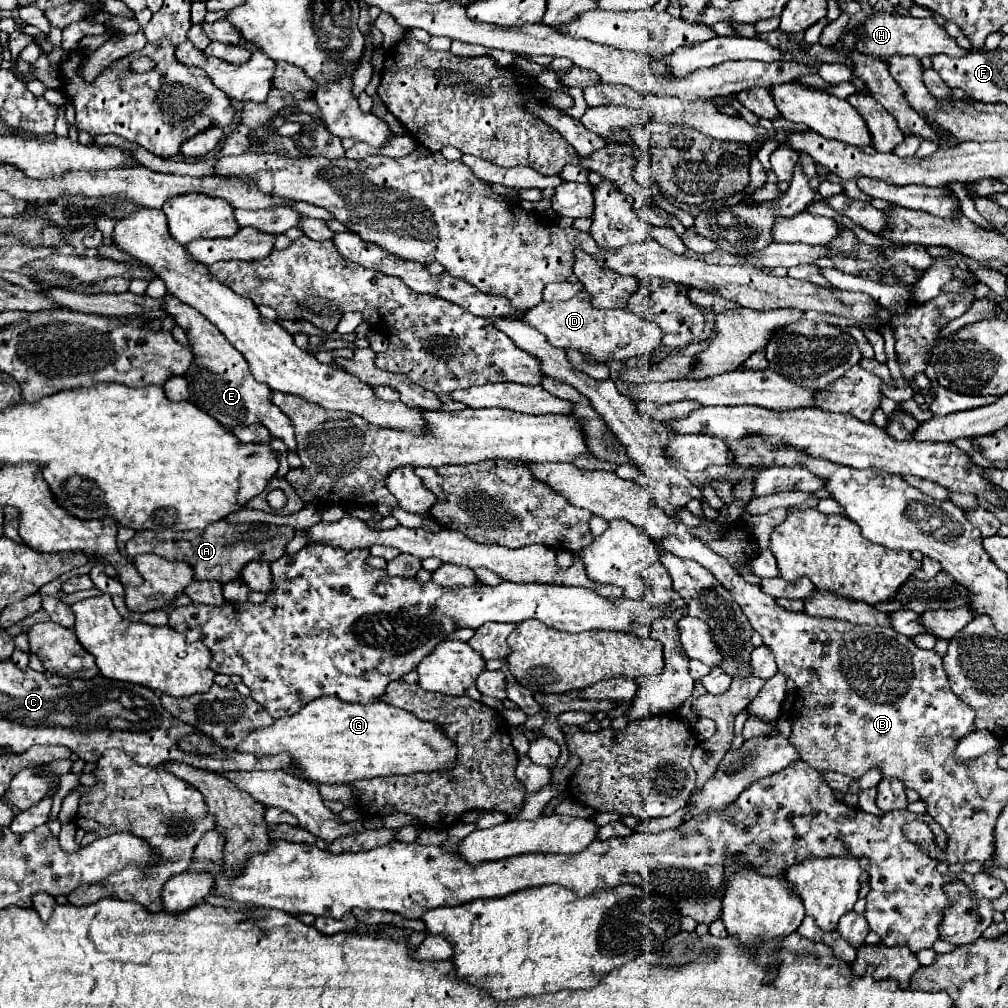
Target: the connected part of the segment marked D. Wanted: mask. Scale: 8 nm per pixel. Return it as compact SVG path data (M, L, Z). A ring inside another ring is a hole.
M580 291L568 301L548 303L542 301L538 307L526 311L524 321L538 329L548 343L562 349L578 349L588 351L596 361L618 361L628 357L642 357L652 353L662 339L662 331L656 323L640 319L636 313L628 309L592 309L592 297L586 291Z

